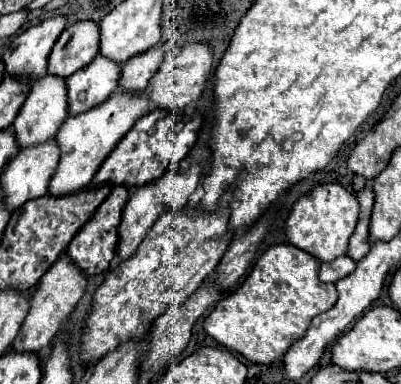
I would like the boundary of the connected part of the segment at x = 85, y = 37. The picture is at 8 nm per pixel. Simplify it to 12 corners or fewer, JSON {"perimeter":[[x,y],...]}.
{"perimeter":[[77,22],[49,54],[49,74],[67,78],[99,54],[99,24]]}

